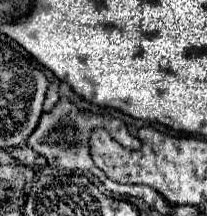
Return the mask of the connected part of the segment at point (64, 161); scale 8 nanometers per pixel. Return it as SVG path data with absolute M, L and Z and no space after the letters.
M61 98L55 108L47 114L41 114L41 120L35 128L35 132L29 136L29 146L47 158L47 164L49 166L55 166L55 168L69 168L69 170L89 170L93 176L97 176L105 186L107 190L111 190L115 196L123 196L127 194L125 188L117 182L111 182L99 168L95 168L91 156L89 156L89 144L87 144L87 138L89 138L89 130L95 128L95 126L103 126L113 140L117 140L119 144L123 146L135 146L137 150L141 148L141 142L139 138L131 138L131 134L127 132L127 126L123 124L123 120L117 120L117 118L109 118L109 116L101 116L101 114L87 114L87 112L81 112L75 104L71 104L69 100Z

